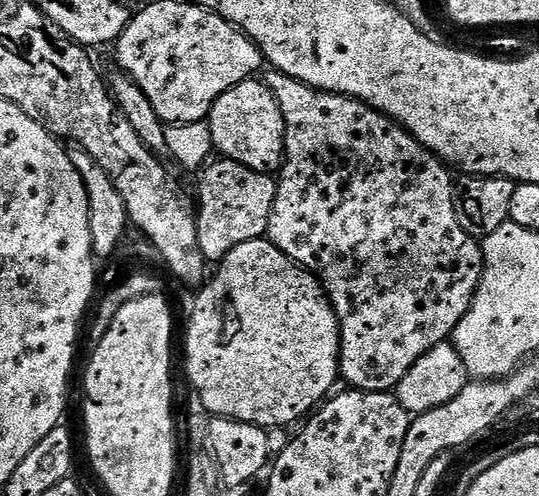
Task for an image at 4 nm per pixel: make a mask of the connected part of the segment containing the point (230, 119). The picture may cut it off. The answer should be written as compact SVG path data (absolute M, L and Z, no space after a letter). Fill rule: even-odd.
M254 78L239 82L239 86L231 86L227 94L223 94L211 106L209 111L208 126L211 130L214 149L224 159L234 160L256 172L276 173L285 159L285 123L283 114L279 110L279 102L268 87L264 79Z

